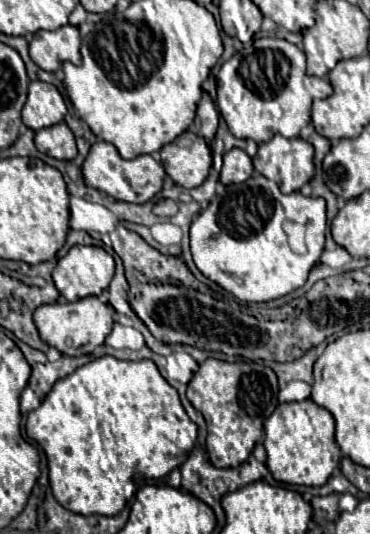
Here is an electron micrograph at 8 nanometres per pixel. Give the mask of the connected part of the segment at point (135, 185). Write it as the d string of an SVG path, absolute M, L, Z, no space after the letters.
M96 141L90 147L90 151L82 163L82 177L88 187L104 191L106 195L114 197L116 201L146 203L162 189L166 173L164 173L164 167L152 155L138 155L138 157L126 161L120 157L120 153L116 151L116 147L112 143Z

